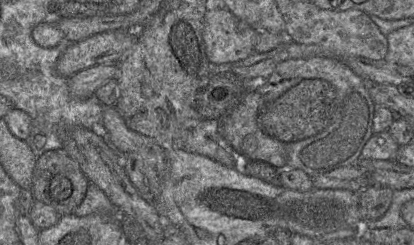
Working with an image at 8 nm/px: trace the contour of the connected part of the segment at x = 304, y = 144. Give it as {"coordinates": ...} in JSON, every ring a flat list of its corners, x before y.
{"coordinates":[[311,57,279,62,267,82,277,84,292,78,328,81,336,90,337,107,331,123,322,132,300,141,285,143,285,168,300,169,310,177,315,177,341,167,356,165,363,147,374,134,376,104,364,79,338,58]]}

